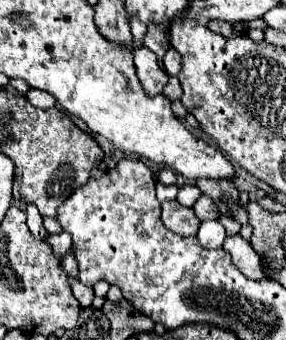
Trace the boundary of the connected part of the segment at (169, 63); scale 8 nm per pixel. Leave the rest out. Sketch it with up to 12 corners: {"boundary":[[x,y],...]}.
{"boundary":[[170,48],[163,57],[169,75],[181,70],[181,55]]}

